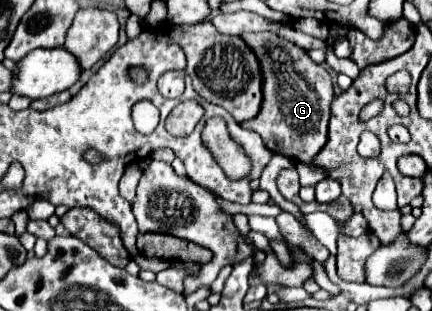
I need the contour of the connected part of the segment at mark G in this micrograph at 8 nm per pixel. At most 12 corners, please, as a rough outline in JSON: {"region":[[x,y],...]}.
{"region":[[244,33],[262,73],[240,125],[308,163],[324,147],[328,71],[276,33]]}

